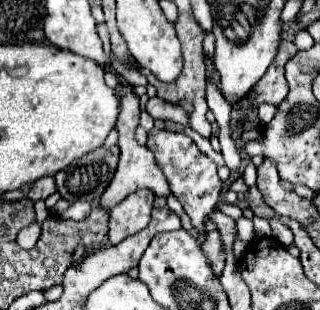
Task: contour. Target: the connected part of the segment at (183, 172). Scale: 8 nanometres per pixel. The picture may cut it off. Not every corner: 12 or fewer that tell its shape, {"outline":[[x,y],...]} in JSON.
{"outline":[[153,128],[147,148],[201,238],[223,184],[187,134]]}

